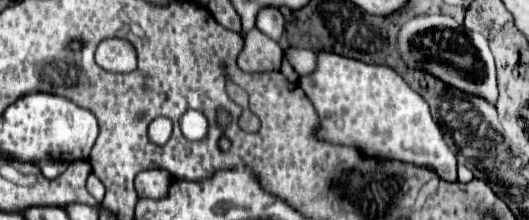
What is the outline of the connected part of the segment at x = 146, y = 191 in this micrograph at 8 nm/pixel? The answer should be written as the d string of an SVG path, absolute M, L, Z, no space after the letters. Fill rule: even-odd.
M165 169L141 171L135 177L135 189L139 198L161 199L167 193L171 175Z

